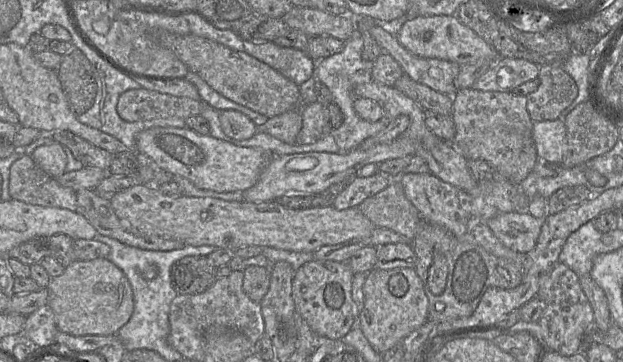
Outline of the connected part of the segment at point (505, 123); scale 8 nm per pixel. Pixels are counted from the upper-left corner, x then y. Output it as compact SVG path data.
M473 88L457 90L452 97L455 137L451 144L467 160L484 160L507 180L519 185L538 161L533 140L534 122L527 111L527 97Z

